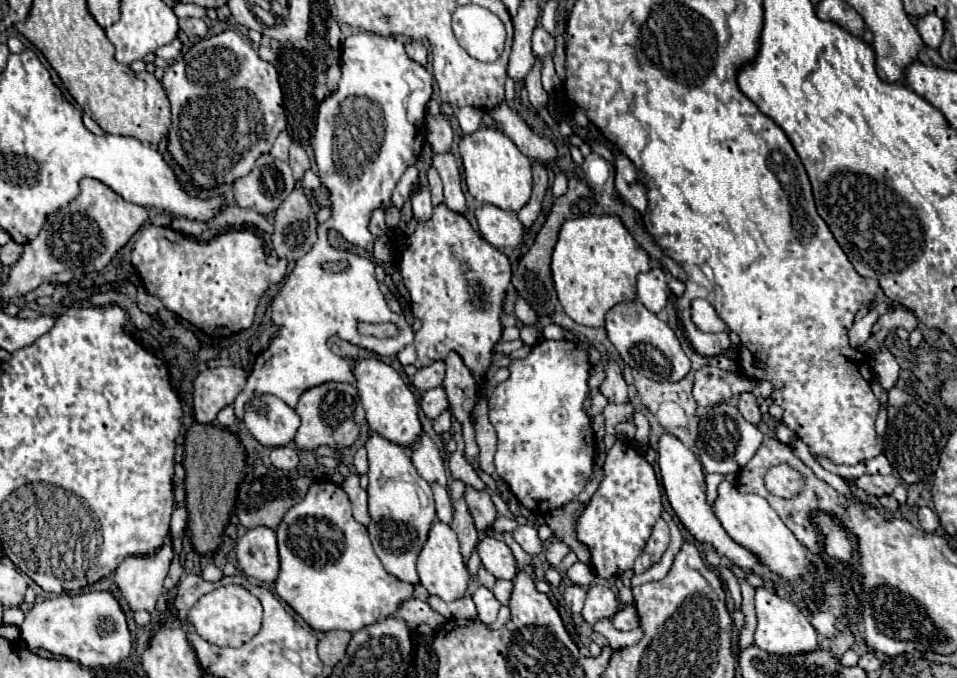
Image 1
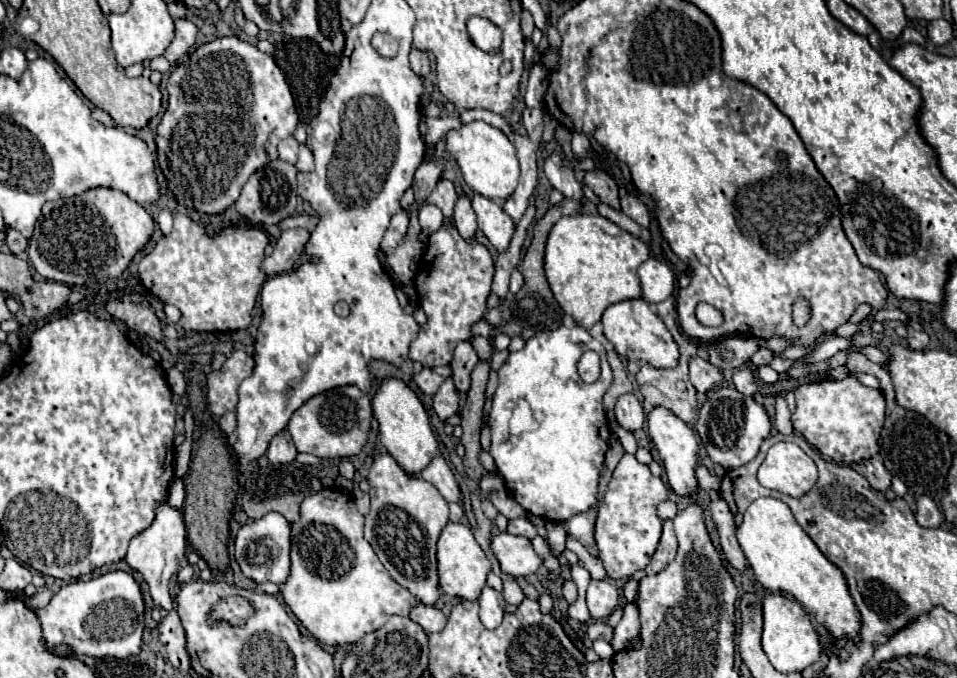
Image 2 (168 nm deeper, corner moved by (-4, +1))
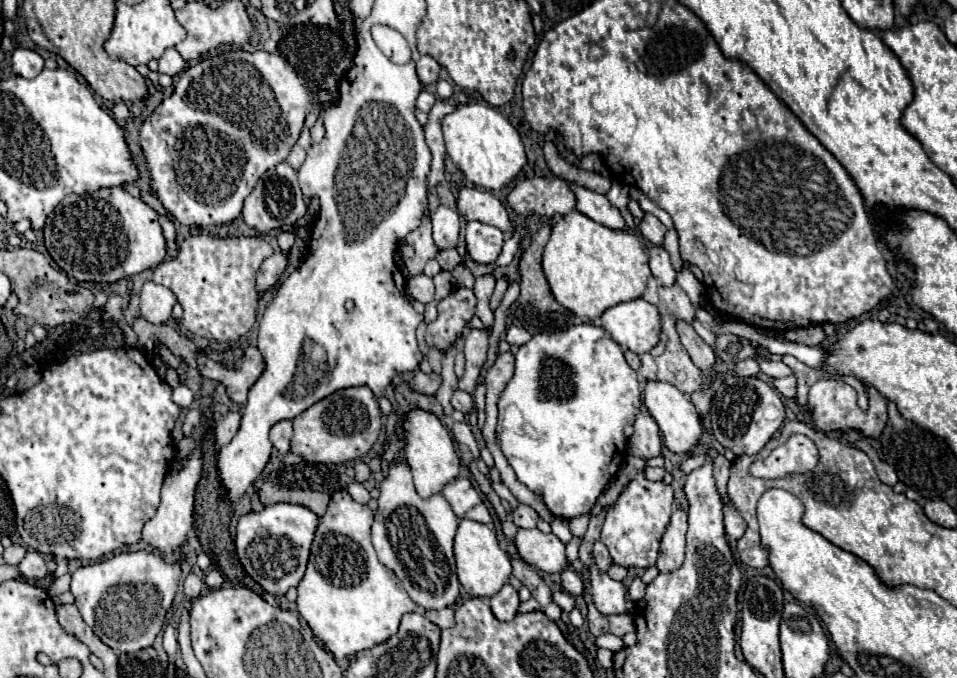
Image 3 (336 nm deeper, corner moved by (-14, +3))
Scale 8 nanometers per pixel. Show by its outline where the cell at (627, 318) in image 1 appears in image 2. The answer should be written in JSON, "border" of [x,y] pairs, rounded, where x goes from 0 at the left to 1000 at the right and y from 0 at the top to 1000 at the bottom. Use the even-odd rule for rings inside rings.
{"border":[[[671,440],[639,448],[631,460],[629,478],[631,478],[633,499],[639,504],[639,510],[650,528],[662,531],[662,534],[677,534],[683,543],[708,540],[708,528],[711,528],[708,507],[704,504],[702,493],[696,487],[696,478],[688,469],[683,457],[679,457],[679,448],[673,445]]]}

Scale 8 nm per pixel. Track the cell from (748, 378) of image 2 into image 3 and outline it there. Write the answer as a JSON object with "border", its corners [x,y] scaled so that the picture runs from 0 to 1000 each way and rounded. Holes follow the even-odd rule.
{"border":[[[780,528],[780,531],[771,531],[769,540],[767,540],[767,549],[771,555],[790,555],[794,549],[792,543],[792,534],[786,531],[786,528]]]}

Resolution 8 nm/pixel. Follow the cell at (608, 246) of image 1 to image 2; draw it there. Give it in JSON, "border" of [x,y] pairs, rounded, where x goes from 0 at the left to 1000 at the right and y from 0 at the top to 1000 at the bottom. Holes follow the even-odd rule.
{"border":[[[604,316],[589,319],[579,330],[571,360],[568,398],[581,445],[608,484],[617,484],[637,448],[671,437],[665,398],[677,381],[679,369],[671,354],[625,316]]]}

